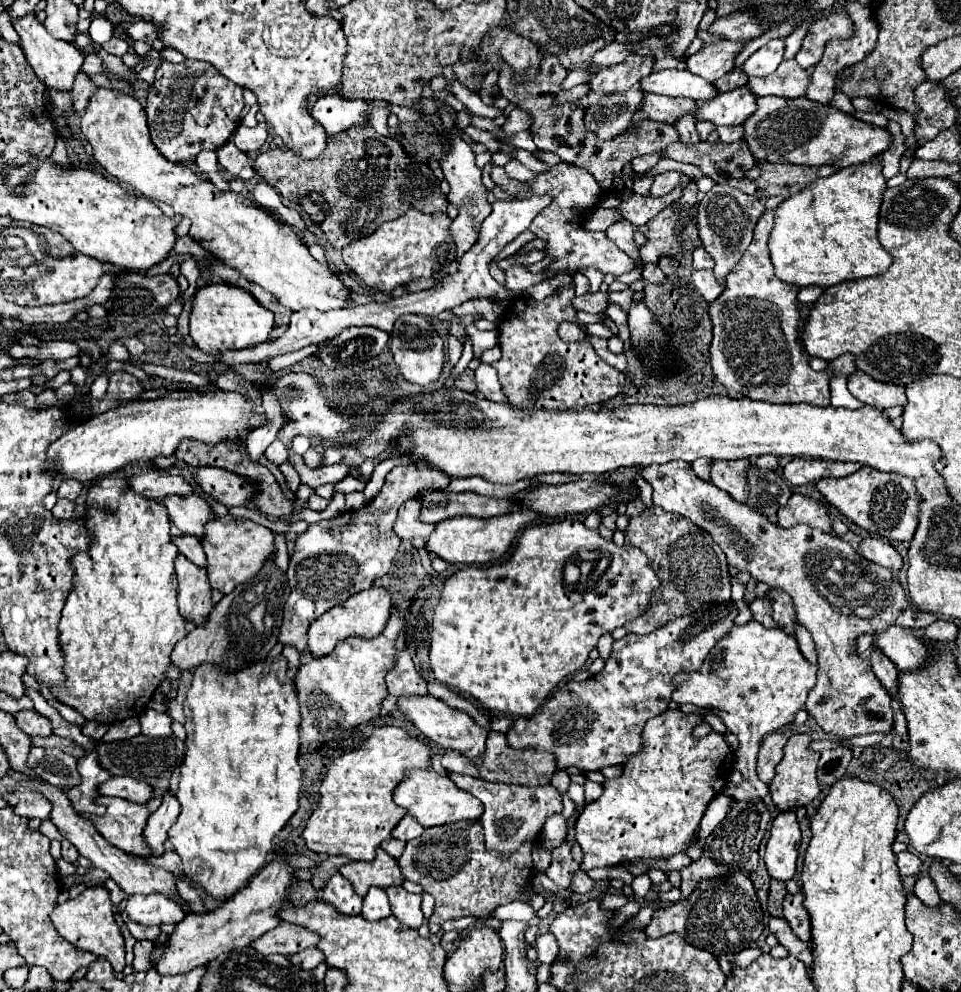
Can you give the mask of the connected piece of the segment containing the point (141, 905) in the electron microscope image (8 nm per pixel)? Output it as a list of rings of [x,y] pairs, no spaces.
[[[163,893],[131,895],[131,897],[127,897],[125,911],[127,911],[129,919],[133,919],[141,925],[179,923],[185,917],[183,909]]]

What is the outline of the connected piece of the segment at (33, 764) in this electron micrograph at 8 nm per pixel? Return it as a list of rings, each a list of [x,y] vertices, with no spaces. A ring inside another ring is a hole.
[[[31,747],[27,767],[55,787],[69,787],[71,783],[79,783],[75,759],[59,749]]]

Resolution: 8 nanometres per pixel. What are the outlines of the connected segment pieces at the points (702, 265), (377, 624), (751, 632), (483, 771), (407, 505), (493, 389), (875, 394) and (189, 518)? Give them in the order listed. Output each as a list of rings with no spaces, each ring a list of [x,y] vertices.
[[[697,247],[695,251],[693,251],[693,263],[691,263],[691,267],[693,267],[693,271],[697,271],[697,269],[713,269],[713,259],[711,259],[711,255],[705,251],[705,247]]]
[[[369,587],[363,589],[355,595],[351,595],[345,603],[339,603],[337,607],[333,607],[331,611],[327,611],[325,615],[321,615],[319,619],[315,619],[315,623],[311,623],[309,627],[309,645],[307,649],[315,655],[315,657],[323,657],[327,653],[331,653],[337,645],[337,641],[349,639],[349,637],[361,637],[361,639],[371,639],[375,635],[379,635],[391,615],[393,603],[391,603],[391,595],[385,587]]]
[[[751,619],[745,625],[733,625],[709,651],[699,671],[675,677],[673,699],[677,703],[693,703],[711,709],[739,739],[735,769],[743,773],[743,781],[739,785],[727,784],[724,795],[731,795],[735,801],[765,799],[769,795],[769,787],[755,775],[759,743],[769,733],[791,723],[799,709],[805,709],[807,693],[815,683],[815,671],[817,665],[801,655],[793,635],[787,635],[779,627],[767,629]]]
[[[489,731],[487,747],[483,751],[483,759],[477,767],[473,767],[475,775],[491,775],[491,781],[503,783],[519,783],[519,785],[547,785],[555,773],[555,759],[547,755],[547,751],[511,751],[505,741],[505,733]]]
[[[409,499],[399,507],[399,515],[393,529],[401,539],[415,539],[415,537],[427,539],[433,533],[435,525],[423,523],[419,519],[419,513],[421,513],[421,499]]]
[[[481,363],[475,369],[475,383],[477,383],[477,393],[481,397],[485,397],[487,401],[505,401],[501,383],[497,379],[497,371],[491,365]]]
[[[857,371],[855,375],[849,377],[847,389],[851,391],[851,395],[855,395],[865,405],[871,405],[871,407],[877,407],[877,409],[885,409],[885,407],[905,405],[907,403],[905,387],[877,381],[873,377],[865,375],[863,371]]]
[[[169,495],[163,503],[177,529],[197,539],[205,537],[205,525],[215,519],[213,509],[203,495]]]

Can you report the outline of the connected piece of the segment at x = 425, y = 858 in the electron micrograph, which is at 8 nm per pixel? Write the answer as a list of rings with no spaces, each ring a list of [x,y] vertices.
[[[479,821],[425,829],[421,837],[407,841],[405,851],[399,857],[399,865],[405,879],[419,883],[429,895],[433,895],[435,909],[429,923],[441,925],[447,919],[463,915],[487,919],[497,907],[511,901],[525,901],[533,905],[535,911],[545,903],[543,897],[527,895],[527,885],[533,877],[531,847],[521,847],[507,859],[495,859],[495,855],[487,855],[487,849],[483,847],[483,827]]]

